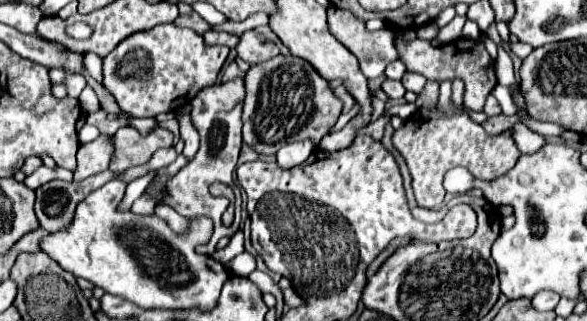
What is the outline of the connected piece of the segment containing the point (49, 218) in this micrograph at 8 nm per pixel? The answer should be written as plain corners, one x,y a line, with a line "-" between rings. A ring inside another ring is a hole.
110,170
102,174
94,174
82,182
62,182
52,180
36,188
36,204
34,212
40,222
40,226
46,232
62,230
62,226
70,224
70,218
74,216
74,210
82,198
86,198
92,190
106,184
106,180
118,178
116,174
110,174

